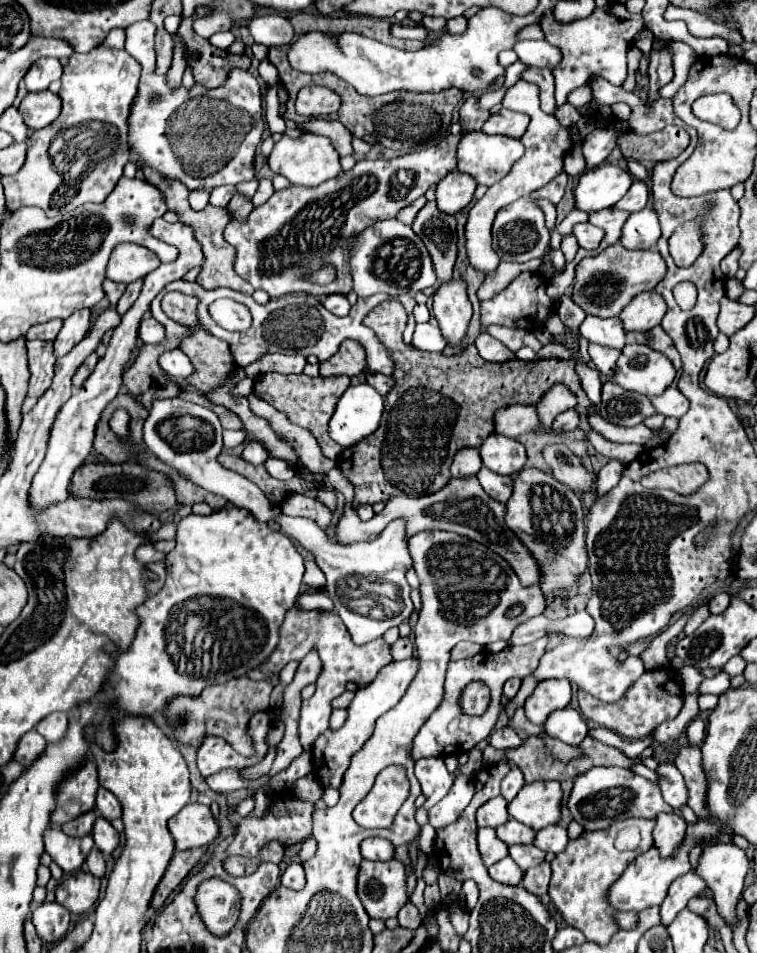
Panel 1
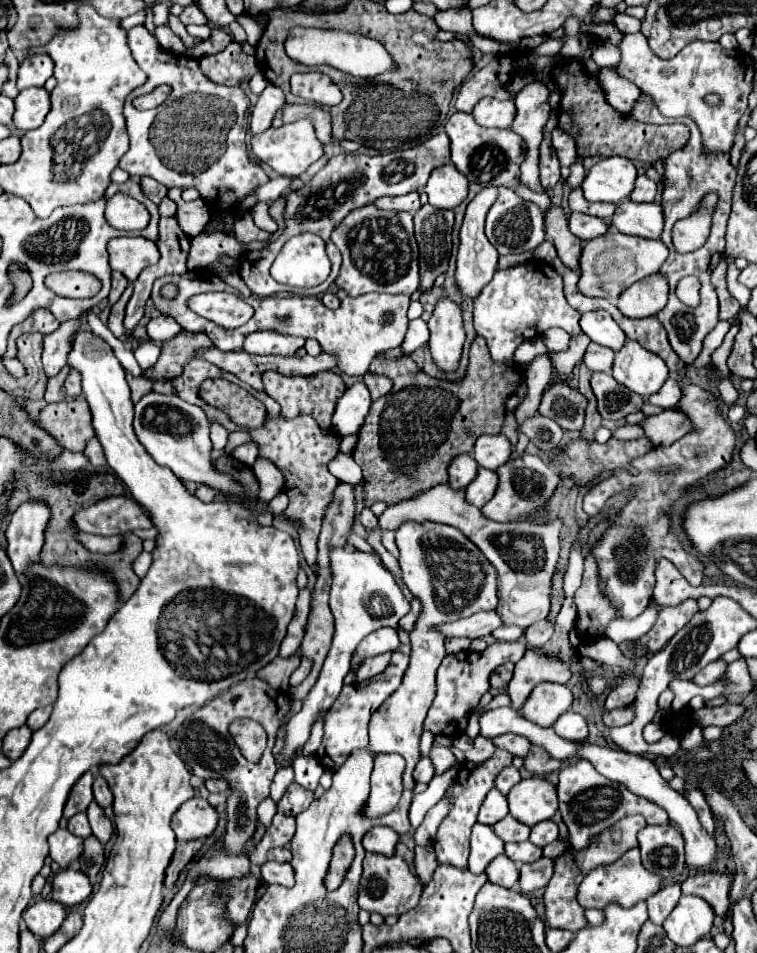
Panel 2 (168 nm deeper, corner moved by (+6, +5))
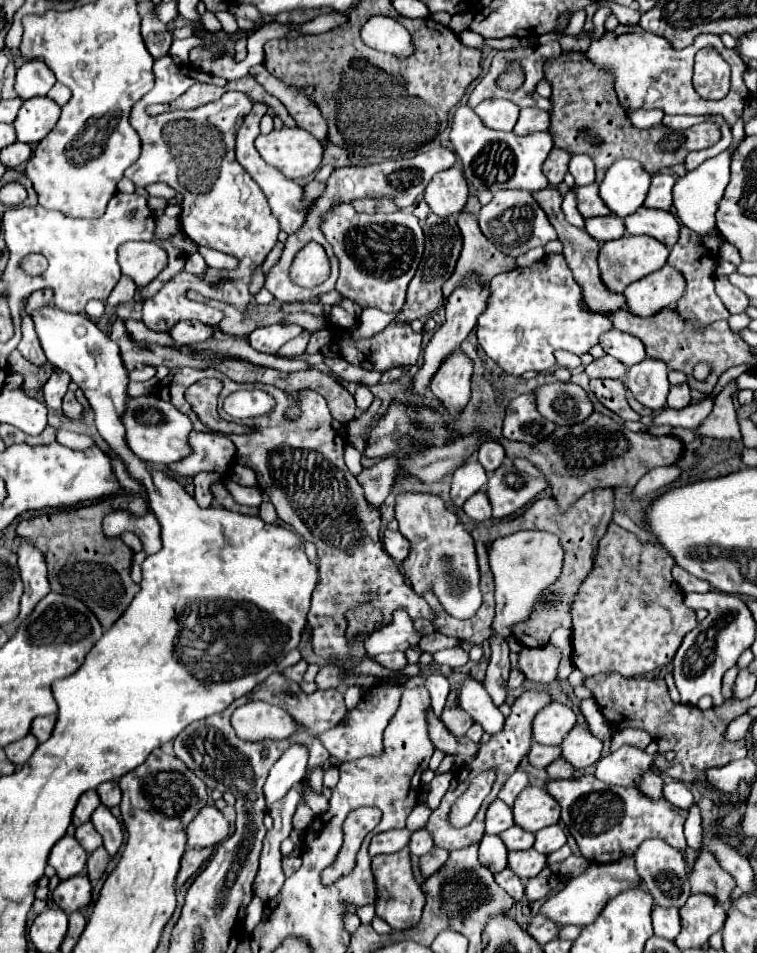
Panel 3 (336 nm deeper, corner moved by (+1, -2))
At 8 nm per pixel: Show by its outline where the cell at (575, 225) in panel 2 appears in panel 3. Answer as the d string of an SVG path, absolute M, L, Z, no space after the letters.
M604 215L604 217L586 219L586 231L596 241L610 241L610 239L620 239L620 237L626 235L624 219L620 219L616 215Z

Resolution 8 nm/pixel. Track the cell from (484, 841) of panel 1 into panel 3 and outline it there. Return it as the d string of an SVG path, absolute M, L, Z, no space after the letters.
M484 835L480 841L480 861L492 873L498 873L506 867L506 847L498 835Z

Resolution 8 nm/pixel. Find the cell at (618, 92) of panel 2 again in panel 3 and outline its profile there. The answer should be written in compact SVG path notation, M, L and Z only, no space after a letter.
M652 109L652 111L634 111L634 113L628 113L628 117L638 129L648 129L652 125L658 125L664 113L660 109Z

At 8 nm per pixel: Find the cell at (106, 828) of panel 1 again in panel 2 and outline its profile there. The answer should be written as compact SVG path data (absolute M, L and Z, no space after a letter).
M91 802L89 808L87 808L87 818L89 818L89 824L91 824L91 830L93 830L93 836L101 842L101 844L107 844L111 834L113 834L113 822L103 814L103 808L97 806L97 802Z

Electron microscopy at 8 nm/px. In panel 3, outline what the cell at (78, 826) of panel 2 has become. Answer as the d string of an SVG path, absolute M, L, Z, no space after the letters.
M92 823L80 825L80 827L76 829L76 839L78 839L78 843L80 843L88 853L96 851L96 849L102 845L102 837L100 837L100 833L94 829Z

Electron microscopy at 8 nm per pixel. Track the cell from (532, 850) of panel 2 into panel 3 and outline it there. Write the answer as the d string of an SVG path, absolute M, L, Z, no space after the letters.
M536 849L512 851L508 853L508 867L526 883L546 867L546 855L536 853Z

